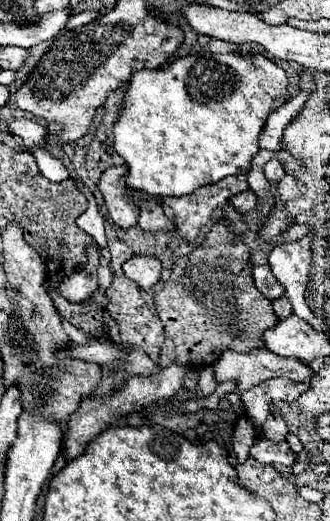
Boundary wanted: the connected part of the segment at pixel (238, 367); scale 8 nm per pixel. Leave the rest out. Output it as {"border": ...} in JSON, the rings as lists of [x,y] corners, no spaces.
{"border":[[[255,349],[251,353],[235,353],[235,351],[223,351],[221,357],[217,359],[217,363],[213,363],[215,369],[215,381],[223,383],[223,381],[235,381],[237,383],[237,393],[243,393],[251,387],[255,387],[261,381],[267,381],[271,377],[285,377],[291,381],[309,381],[311,379],[311,367],[301,363],[299,359],[293,357],[281,357],[275,355],[267,349]]]}

